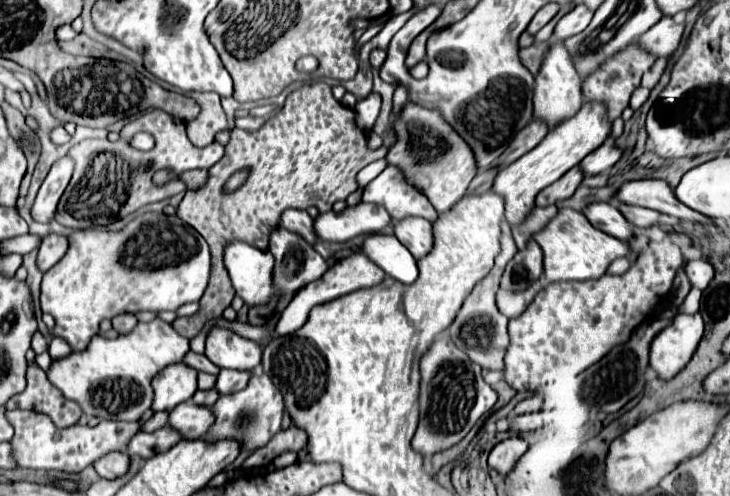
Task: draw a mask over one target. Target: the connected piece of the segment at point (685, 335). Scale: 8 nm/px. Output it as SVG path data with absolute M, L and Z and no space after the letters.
M676 314L674 322L664 328L650 346L650 366L660 380L674 378L692 358L704 332L700 314Z

